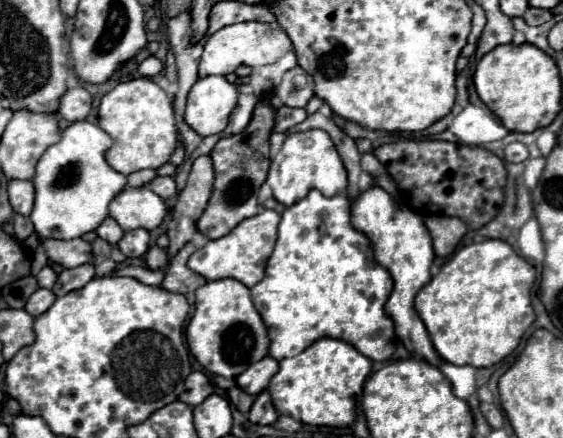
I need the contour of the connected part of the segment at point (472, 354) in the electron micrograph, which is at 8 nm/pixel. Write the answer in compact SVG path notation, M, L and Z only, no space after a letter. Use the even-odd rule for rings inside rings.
M484 239L482 243L460 247L440 267L440 273L416 295L416 311L420 313L428 329L436 353L448 363L472 367L492 367L506 355L510 355L518 347L526 329L536 319L530 305L530 289L534 285L534 279L536 279L534 265L520 257L502 239Z

